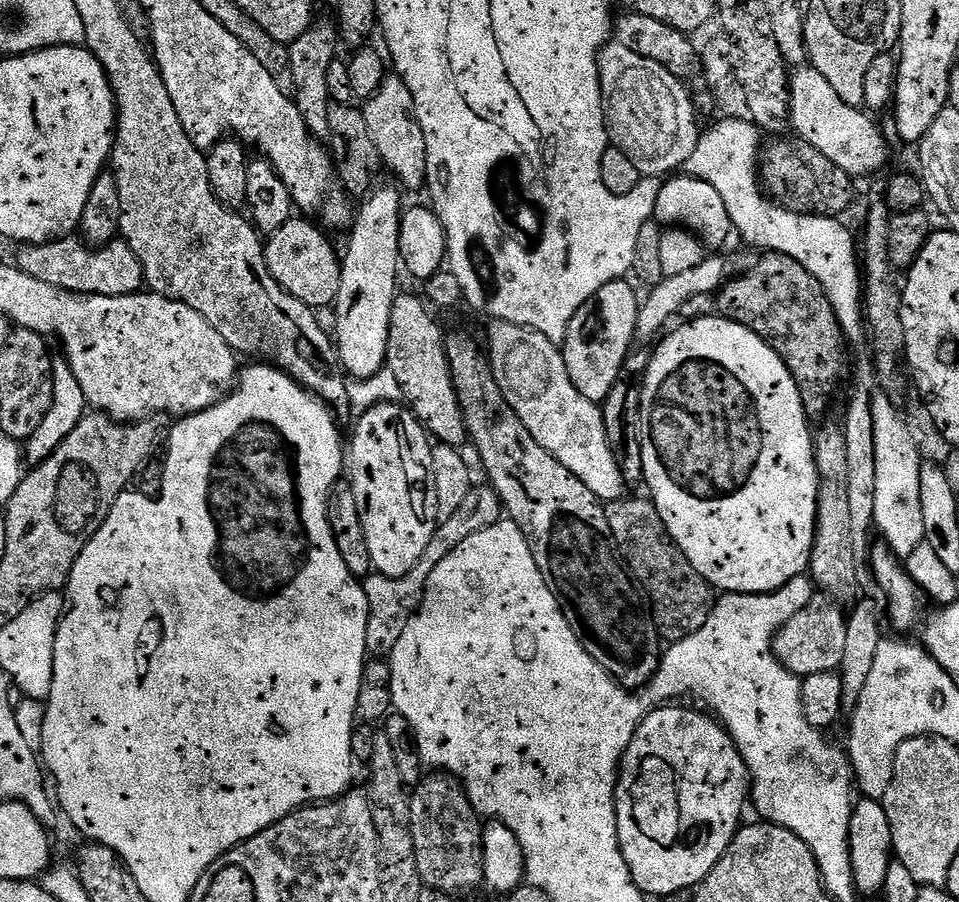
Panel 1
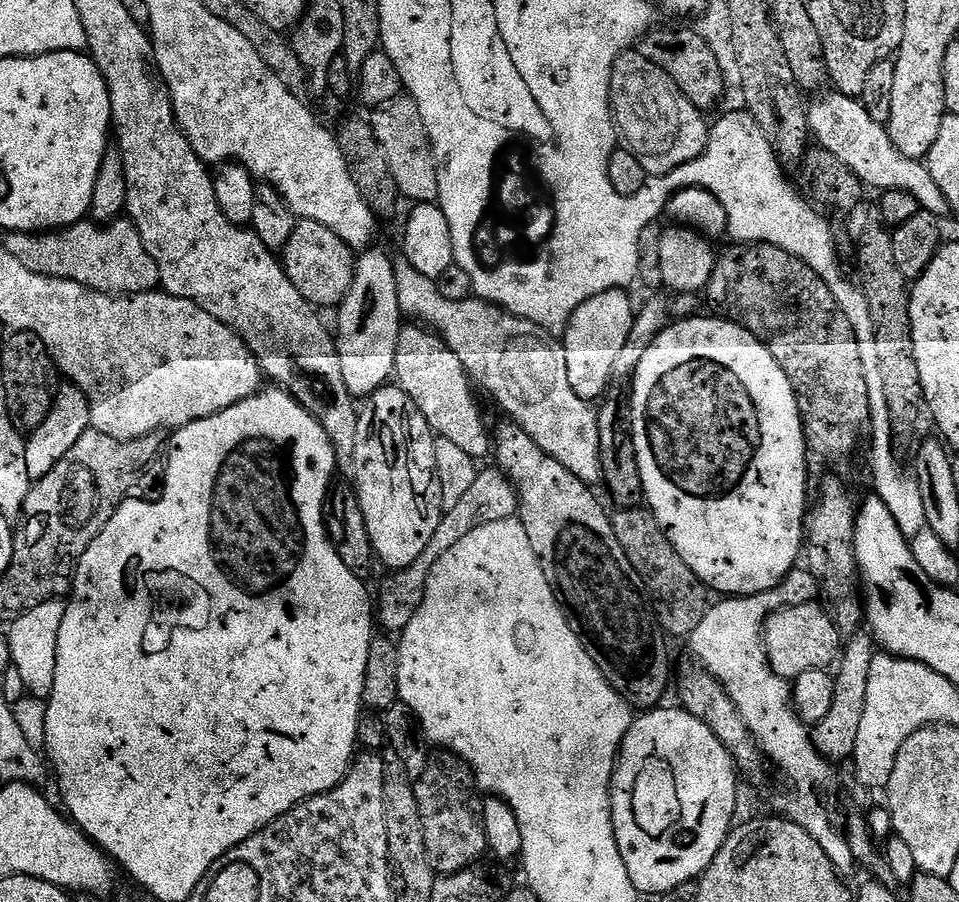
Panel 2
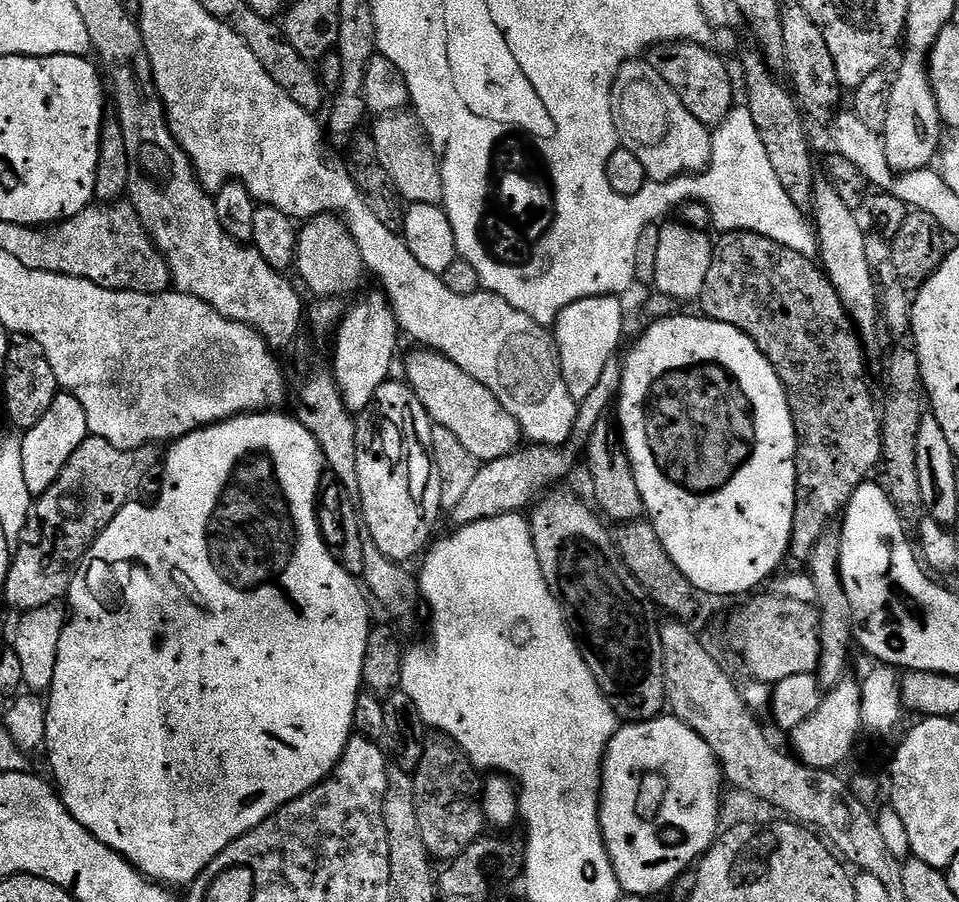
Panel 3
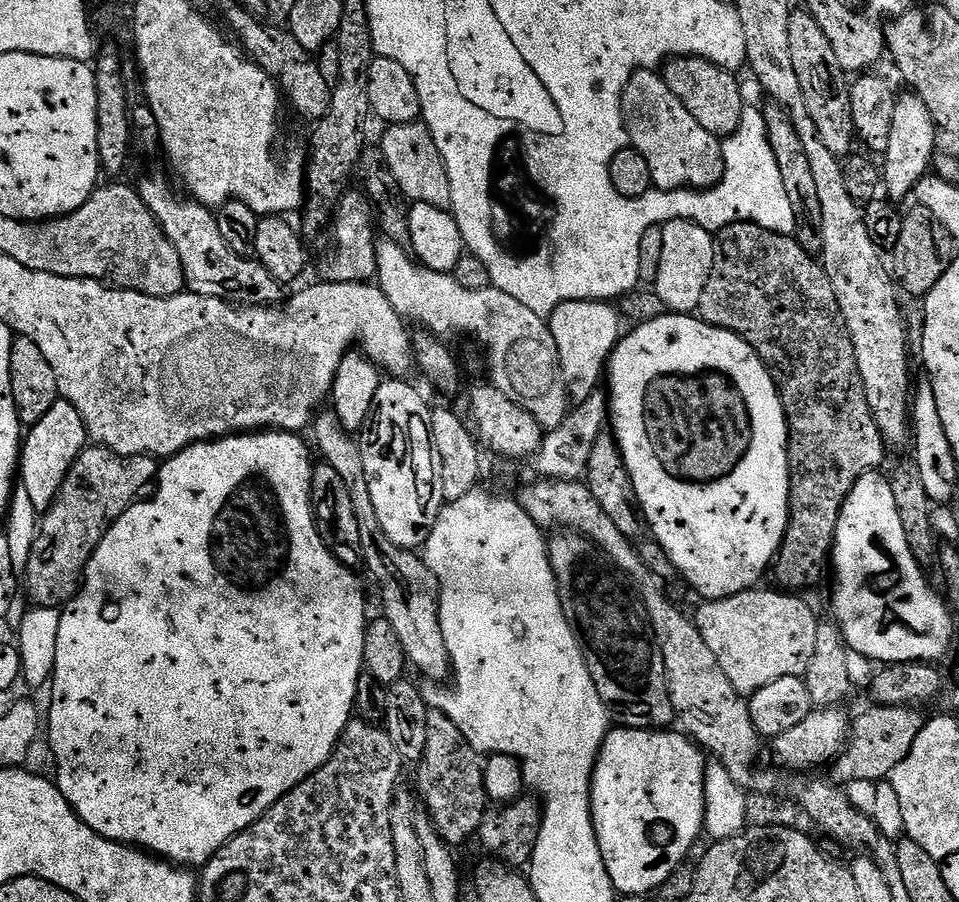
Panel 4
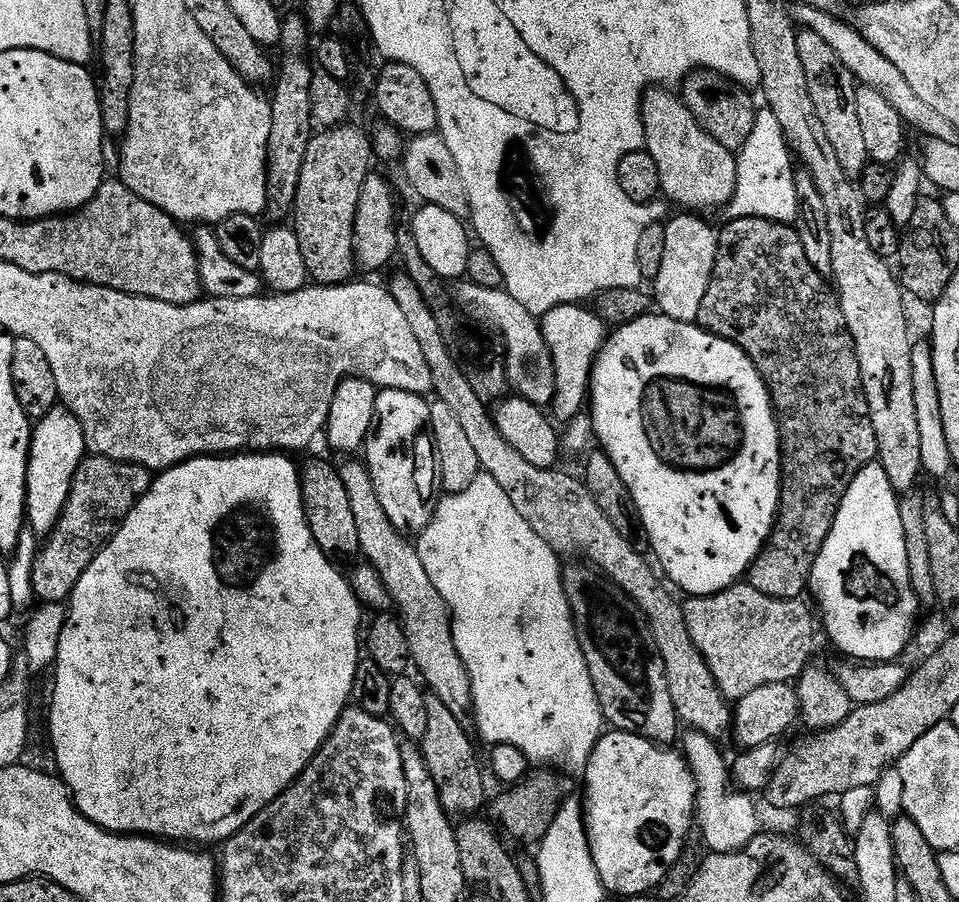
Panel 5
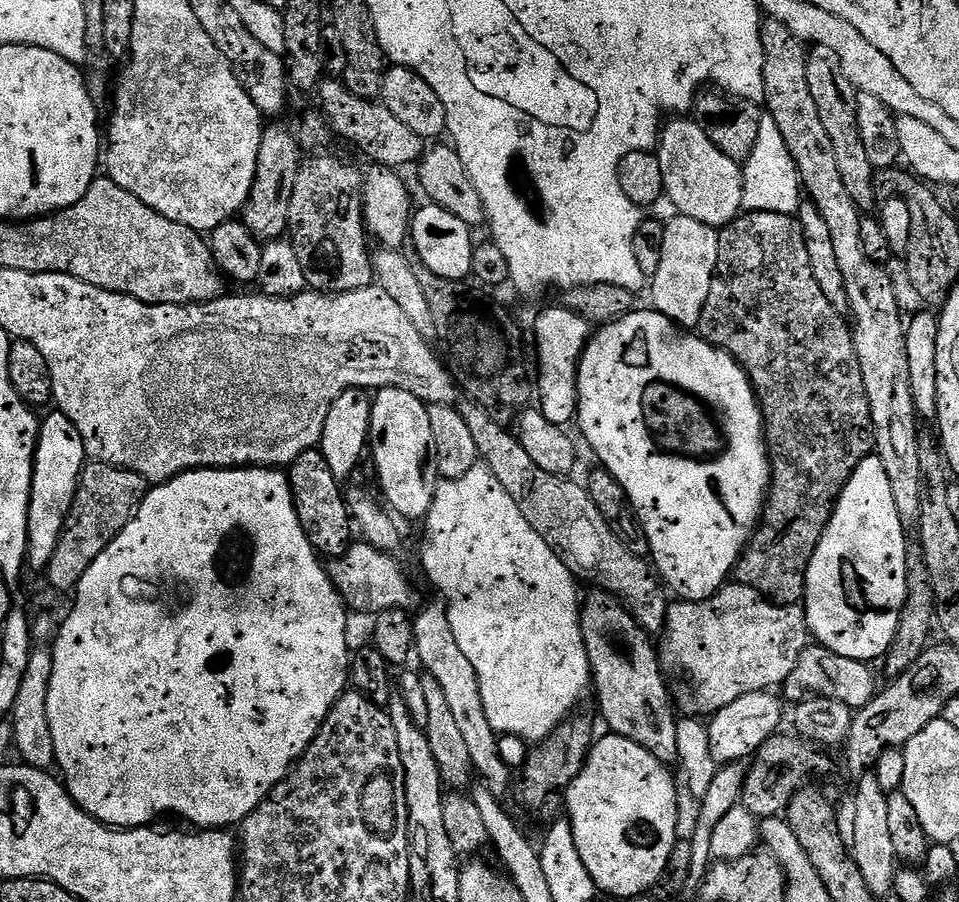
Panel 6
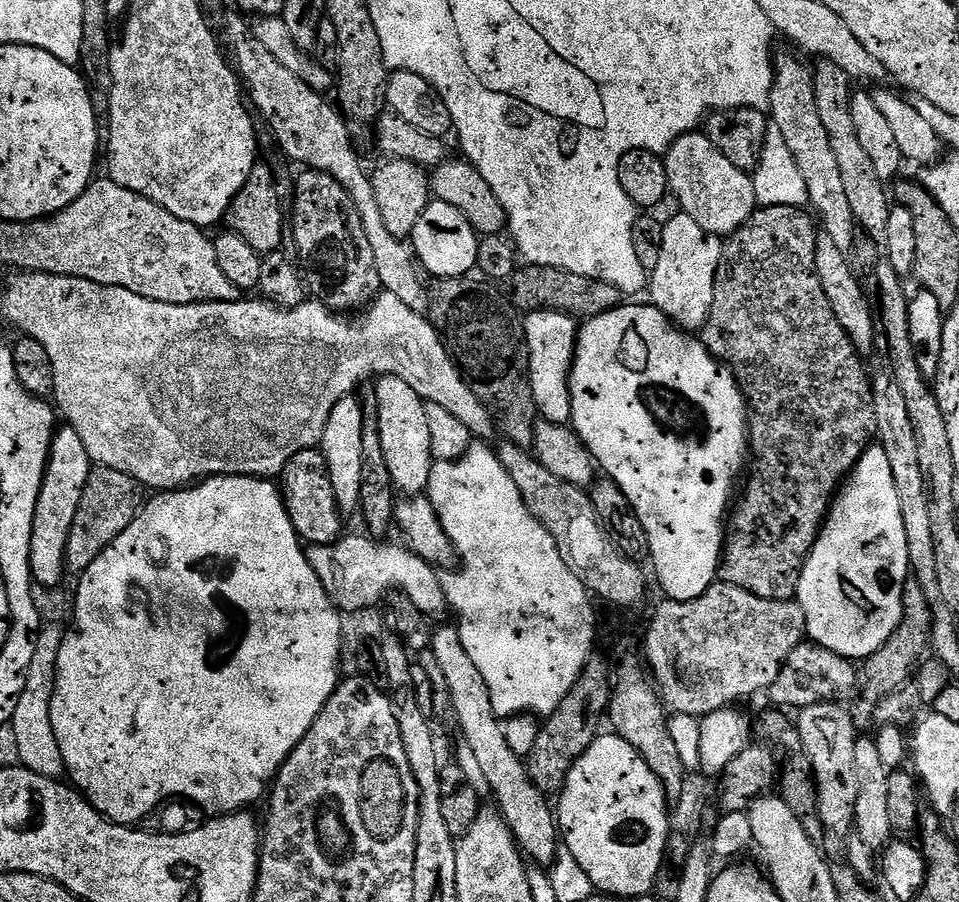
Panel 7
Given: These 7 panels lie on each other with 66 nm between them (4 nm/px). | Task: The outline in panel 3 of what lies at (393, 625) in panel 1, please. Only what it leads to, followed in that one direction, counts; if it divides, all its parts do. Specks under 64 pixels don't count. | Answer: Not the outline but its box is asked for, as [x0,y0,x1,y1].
[450,444,572,528]

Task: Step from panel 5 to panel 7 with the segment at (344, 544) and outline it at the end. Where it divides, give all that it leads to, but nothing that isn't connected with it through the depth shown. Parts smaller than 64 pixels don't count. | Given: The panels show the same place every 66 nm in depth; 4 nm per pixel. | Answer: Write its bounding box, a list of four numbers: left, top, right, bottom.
[282,447,342,545]

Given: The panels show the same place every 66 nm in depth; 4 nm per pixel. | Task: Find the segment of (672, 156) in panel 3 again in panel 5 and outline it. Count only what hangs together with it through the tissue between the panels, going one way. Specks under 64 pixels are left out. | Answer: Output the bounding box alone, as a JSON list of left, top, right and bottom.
[640,86,736,208]

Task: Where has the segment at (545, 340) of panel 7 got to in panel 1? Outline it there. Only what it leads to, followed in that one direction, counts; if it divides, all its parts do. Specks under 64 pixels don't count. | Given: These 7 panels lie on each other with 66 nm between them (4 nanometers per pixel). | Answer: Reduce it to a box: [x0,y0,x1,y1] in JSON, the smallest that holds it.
[562,279,640,402]

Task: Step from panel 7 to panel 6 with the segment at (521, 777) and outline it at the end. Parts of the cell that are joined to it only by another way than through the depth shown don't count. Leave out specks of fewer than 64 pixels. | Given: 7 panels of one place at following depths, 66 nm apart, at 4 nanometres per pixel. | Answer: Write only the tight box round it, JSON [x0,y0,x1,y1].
[413,598,514,798]

